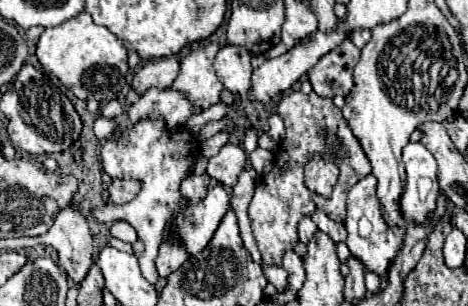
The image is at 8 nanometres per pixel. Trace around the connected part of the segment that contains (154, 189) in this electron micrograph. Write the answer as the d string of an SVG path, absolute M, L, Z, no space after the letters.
M161 119L141 121L129 129L123 129L119 139L105 141L101 149L103 169L112 179L141 179L141 193L125 205L103 205L91 209L91 215L99 223L113 223L113 219L123 219L135 227L139 239L145 243L145 253L139 257L143 277L155 287L159 283L159 275L155 269L157 249L163 241L163 233L167 221L171 221L173 213L179 207L181 193L179 183L191 175L195 155L199 155L199 143L191 131L169 131Z

